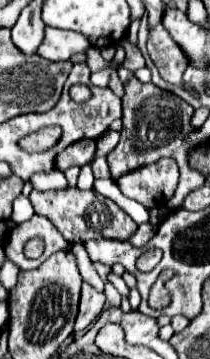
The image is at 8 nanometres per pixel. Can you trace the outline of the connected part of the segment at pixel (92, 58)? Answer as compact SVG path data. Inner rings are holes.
M88 48L88 50L86 50L86 64L88 64L88 68L90 68L92 72L108 66L108 62L104 62L104 58L100 56L100 50L98 50L98 48Z

